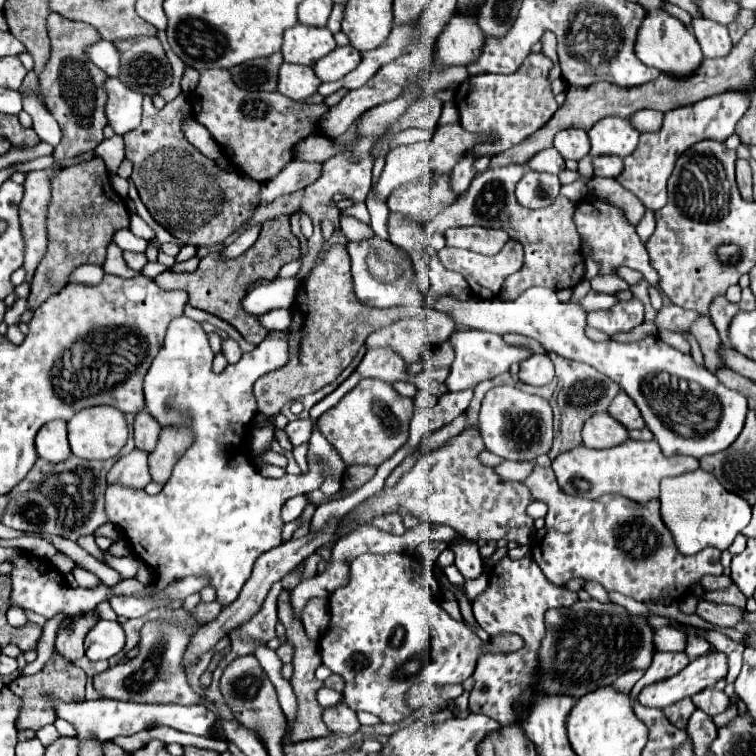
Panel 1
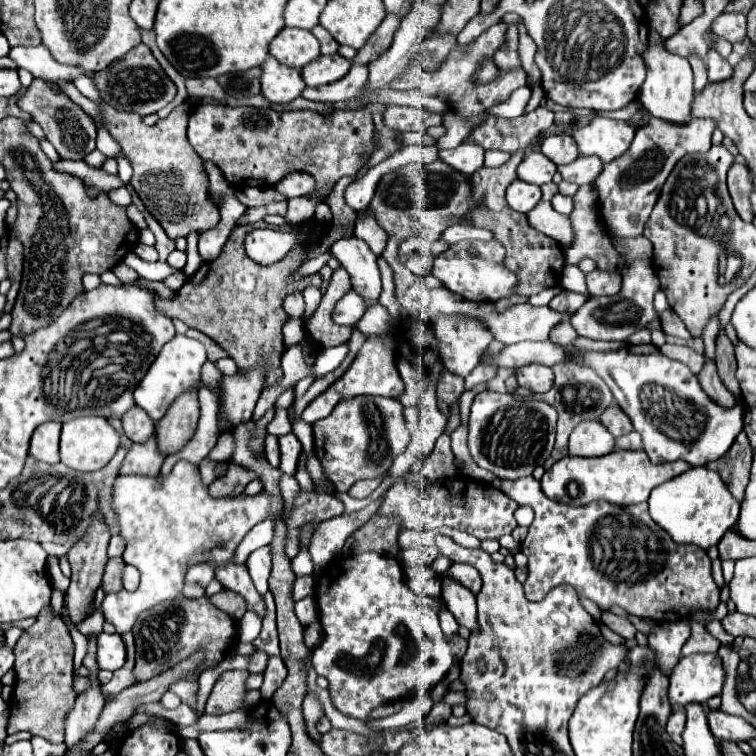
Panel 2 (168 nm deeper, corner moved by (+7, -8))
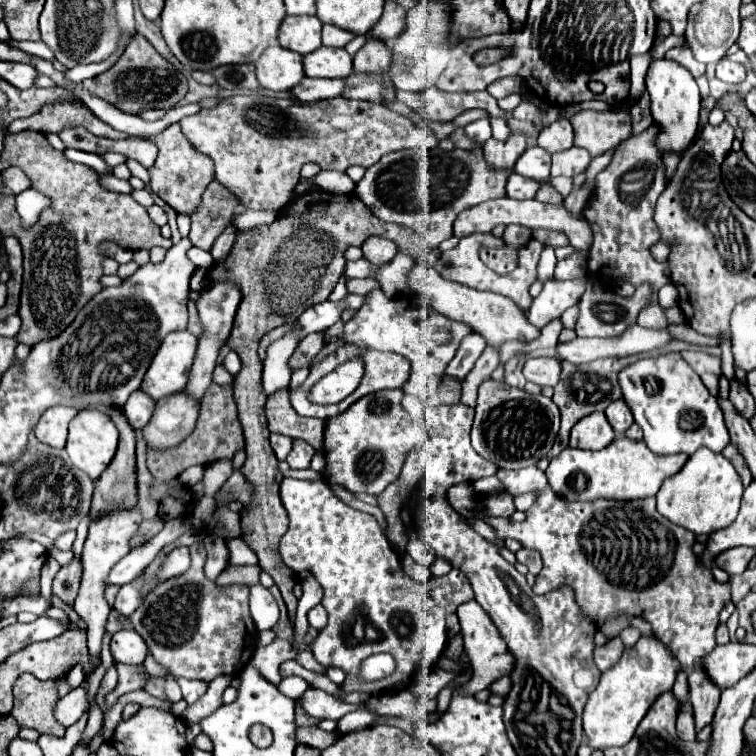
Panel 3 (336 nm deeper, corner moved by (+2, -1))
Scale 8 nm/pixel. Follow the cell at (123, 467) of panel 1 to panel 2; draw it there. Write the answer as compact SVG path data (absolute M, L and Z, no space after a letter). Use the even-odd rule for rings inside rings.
M153 437L145 445L133 445L119 467L119 475L143 475L155 477L161 469L163 457L157 453L157 443Z

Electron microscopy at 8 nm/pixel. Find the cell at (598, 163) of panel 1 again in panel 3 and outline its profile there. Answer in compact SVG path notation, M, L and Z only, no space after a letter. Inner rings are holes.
M576 146L556 152L556 154L552 154L550 176L576 176L588 168L590 160L592 160L590 154L586 154L586 150L576 148Z

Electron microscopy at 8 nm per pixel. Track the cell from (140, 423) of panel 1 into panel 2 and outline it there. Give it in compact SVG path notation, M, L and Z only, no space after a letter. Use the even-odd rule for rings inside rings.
M141 407L129 409L129 413L127 413L121 421L123 421L125 435L127 435L133 443L145 443L145 441L149 441L149 437L153 437L153 433L155 433L155 423L151 421L151 417L149 417Z

